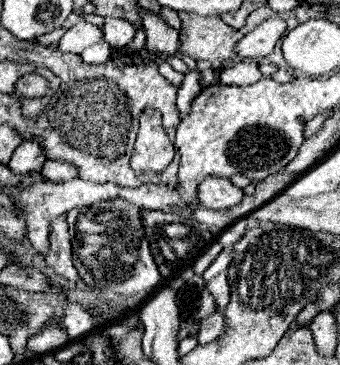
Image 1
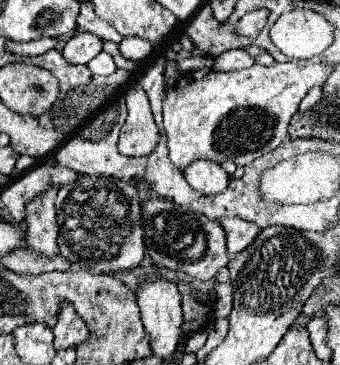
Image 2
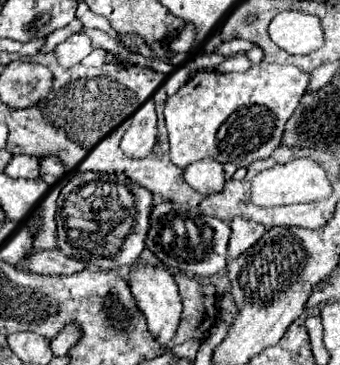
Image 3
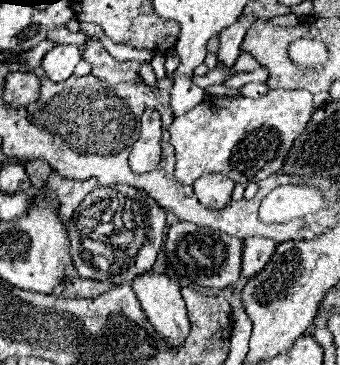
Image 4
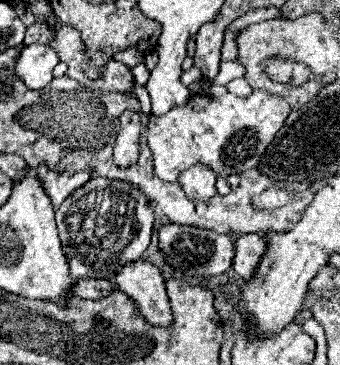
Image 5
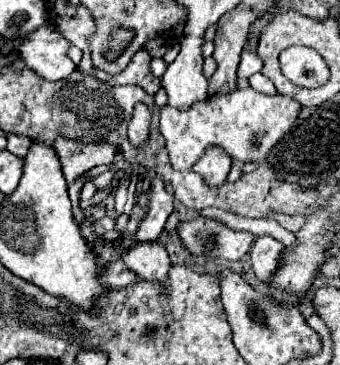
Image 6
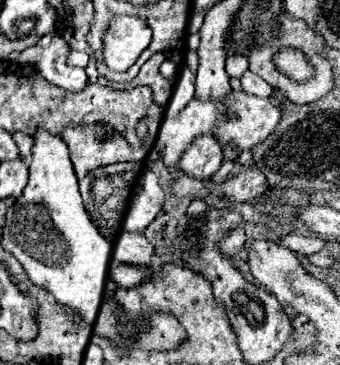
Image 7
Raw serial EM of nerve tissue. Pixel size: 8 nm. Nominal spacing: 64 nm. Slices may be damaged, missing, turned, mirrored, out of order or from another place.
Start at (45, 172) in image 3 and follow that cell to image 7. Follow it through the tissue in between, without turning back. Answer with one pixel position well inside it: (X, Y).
(25, 143)

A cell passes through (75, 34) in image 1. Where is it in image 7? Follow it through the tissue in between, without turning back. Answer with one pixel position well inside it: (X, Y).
(50, 56)

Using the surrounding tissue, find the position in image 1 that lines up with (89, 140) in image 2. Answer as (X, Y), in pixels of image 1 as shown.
(104, 156)

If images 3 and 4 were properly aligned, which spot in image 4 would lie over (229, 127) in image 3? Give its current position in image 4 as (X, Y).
(239, 146)

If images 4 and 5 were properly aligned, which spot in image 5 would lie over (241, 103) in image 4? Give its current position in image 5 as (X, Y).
(222, 99)

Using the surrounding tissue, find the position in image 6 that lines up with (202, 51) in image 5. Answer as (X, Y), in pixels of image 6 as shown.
(222, 42)

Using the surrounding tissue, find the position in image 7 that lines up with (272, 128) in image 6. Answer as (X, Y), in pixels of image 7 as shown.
(265, 126)

